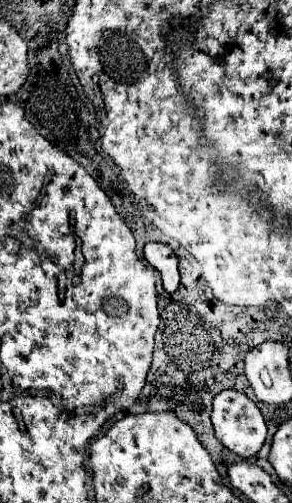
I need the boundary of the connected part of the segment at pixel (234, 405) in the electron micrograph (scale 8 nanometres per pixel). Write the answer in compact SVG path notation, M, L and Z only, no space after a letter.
M222 391L214 397L214 409L212 409L212 425L216 431L218 441L228 447L230 451L234 451L240 457L254 457L264 439L266 439L266 423L264 417L260 413L260 409L256 407L254 401L250 401L242 391Z

